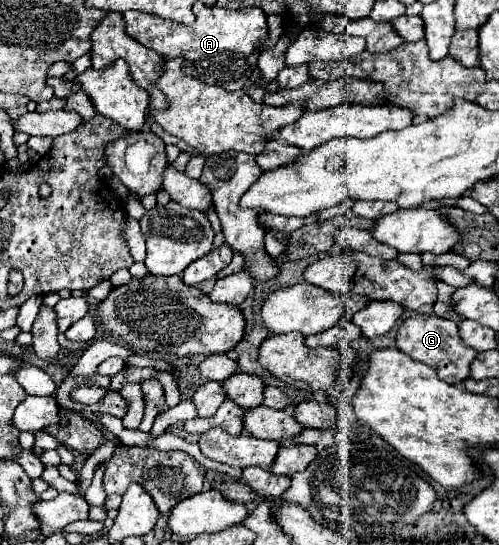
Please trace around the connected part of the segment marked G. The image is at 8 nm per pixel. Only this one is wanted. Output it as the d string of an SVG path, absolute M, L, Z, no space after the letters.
M416 314L414 318L404 320L404 324L398 330L396 344L398 344L398 350L412 356L414 360L428 364L430 368L434 368L438 372L438 376L444 382L454 384L454 386L462 384L470 376L470 364L474 362L474 358L478 354L474 348L470 348L462 342L456 322L440 318L436 314Z

